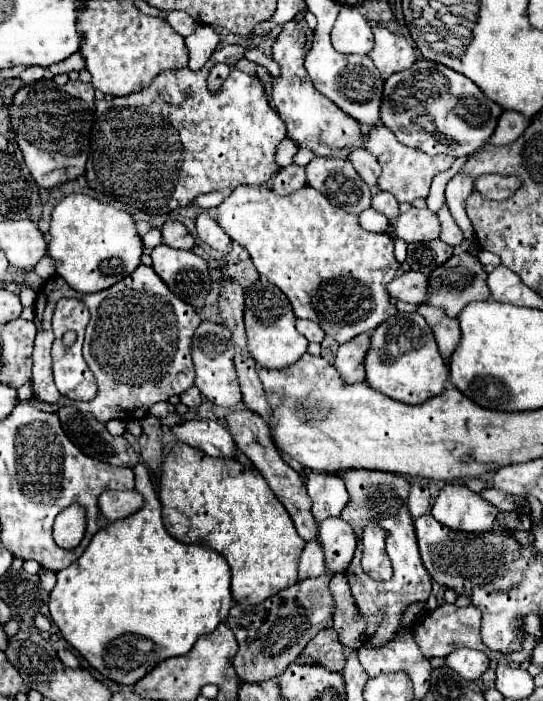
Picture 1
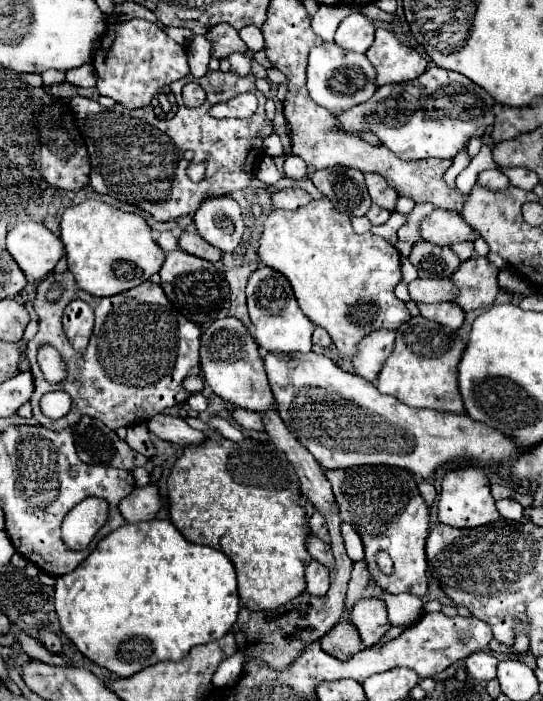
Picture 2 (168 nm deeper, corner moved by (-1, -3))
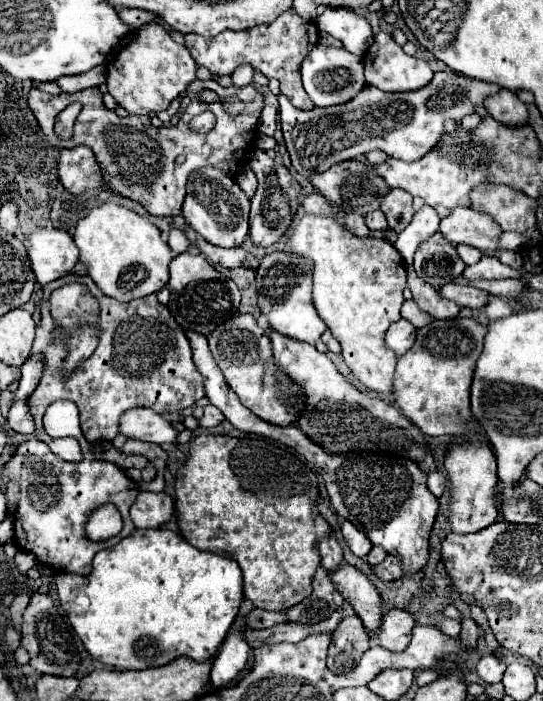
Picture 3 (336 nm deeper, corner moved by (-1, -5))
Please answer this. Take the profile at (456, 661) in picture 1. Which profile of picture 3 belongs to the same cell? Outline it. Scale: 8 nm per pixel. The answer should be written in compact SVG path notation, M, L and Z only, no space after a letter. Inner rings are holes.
M486 653L482 655L482 659L478 661L478 667L476 667L478 675L486 681L486 683L500 683L502 681L502 675L506 671L506 663L502 659L498 659L496 655L492 653Z

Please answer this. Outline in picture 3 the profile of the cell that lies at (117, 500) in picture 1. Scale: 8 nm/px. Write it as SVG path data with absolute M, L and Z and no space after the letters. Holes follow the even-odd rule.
M140 491L136 503L130 507L130 517L136 527L160 527L174 514L174 500L164 492Z

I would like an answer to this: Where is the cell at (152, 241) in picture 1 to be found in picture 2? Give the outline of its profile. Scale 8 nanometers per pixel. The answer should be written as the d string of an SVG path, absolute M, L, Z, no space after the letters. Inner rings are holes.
M162 231L162 233L156 237L156 243L158 243L166 253L178 249L178 239L176 239L174 233L170 233L170 231Z

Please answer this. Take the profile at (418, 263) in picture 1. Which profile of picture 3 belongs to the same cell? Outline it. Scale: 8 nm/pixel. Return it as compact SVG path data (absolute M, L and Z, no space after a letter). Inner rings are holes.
M434 233L416 249L414 269L418 277L426 283L442 287L452 279L460 277L466 265L458 257L456 247L448 239L444 239L442 233Z

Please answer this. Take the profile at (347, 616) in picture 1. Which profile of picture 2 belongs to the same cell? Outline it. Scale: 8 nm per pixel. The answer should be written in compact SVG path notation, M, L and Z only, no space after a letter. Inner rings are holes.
M358 599L350 609L350 623L358 629L362 643L366 647L380 641L380 637L390 629L386 617L386 605L382 599Z

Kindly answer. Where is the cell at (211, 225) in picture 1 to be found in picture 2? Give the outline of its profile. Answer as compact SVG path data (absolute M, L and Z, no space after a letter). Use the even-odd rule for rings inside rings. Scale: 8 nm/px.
M208 197L196 211L194 225L200 237L222 253L232 253L244 233L242 211L230 197Z

